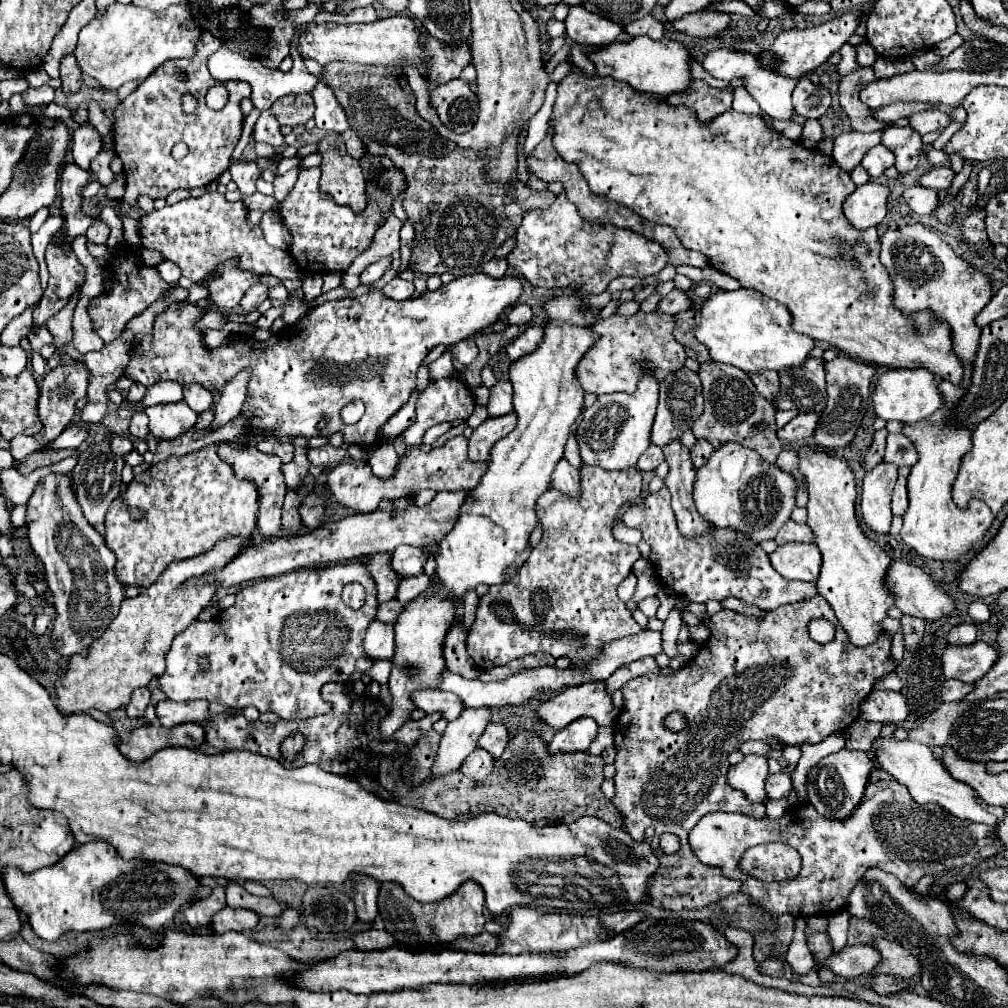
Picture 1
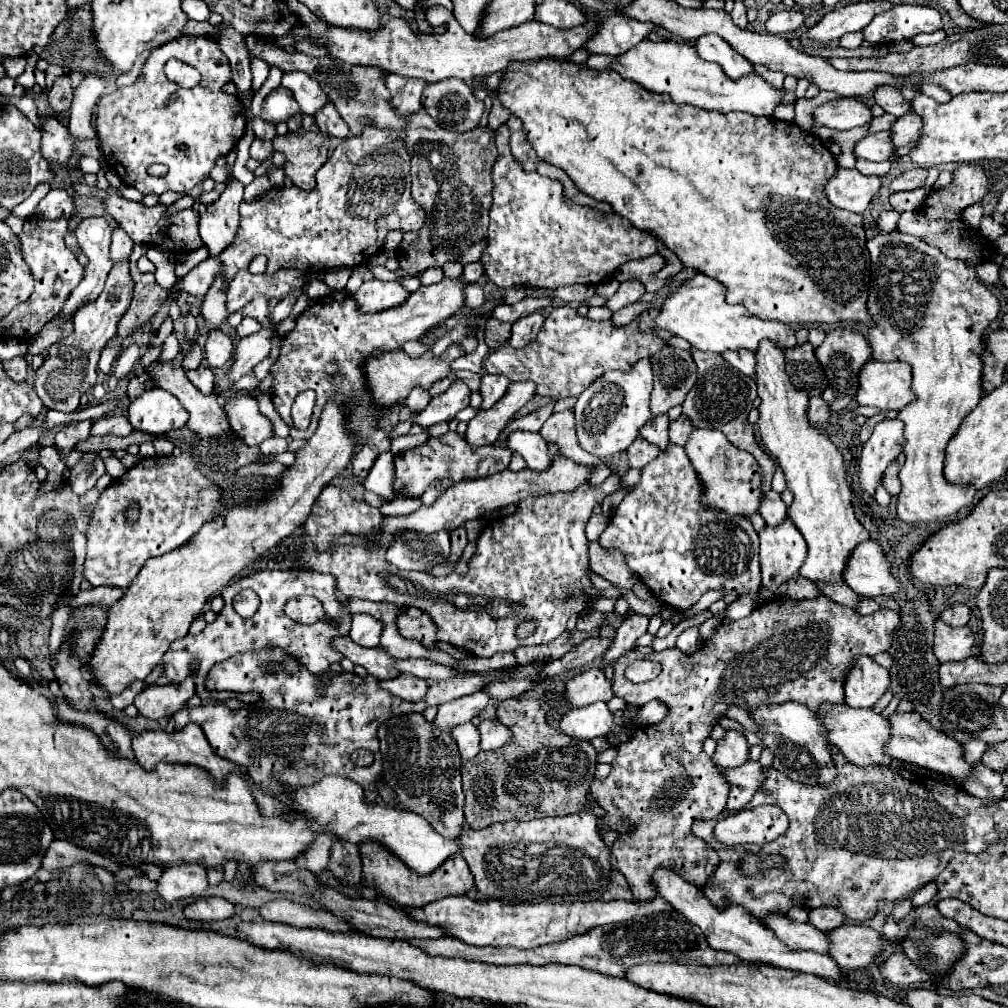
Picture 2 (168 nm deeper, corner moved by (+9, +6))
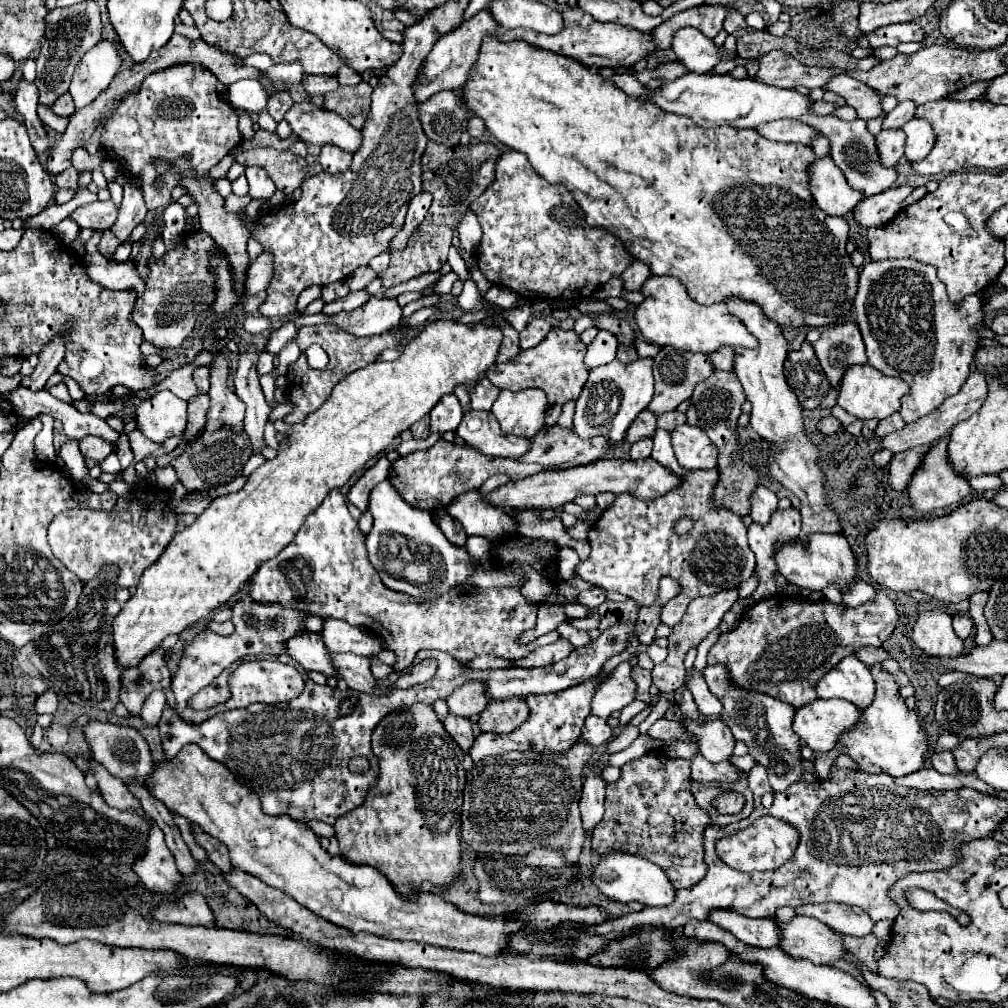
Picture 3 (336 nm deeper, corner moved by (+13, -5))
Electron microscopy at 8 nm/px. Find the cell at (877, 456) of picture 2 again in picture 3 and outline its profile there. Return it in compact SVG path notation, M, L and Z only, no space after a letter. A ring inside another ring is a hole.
M974 370L956 396L950 396L948 400L944 400L944 404L940 404L940 408L936 408L936 412L932 412L932 414L928 414L928 416L924 416L924 418L920 418L920 420L916 420L912 424L906 424L906 428L902 428L898 432L892 432L892 434L884 436L882 438L882 448L890 450L892 454L898 454L898 452L904 452L904 450L910 450L910 448L934 442L938 438L944 438L954 424L970 418L976 412L976 408L980 408L984 404L986 392L988 392L988 388L986 388L984 374L978 372L978 370Z

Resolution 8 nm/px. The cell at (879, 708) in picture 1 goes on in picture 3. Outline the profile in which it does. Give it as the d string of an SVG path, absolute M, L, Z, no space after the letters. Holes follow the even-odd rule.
M848 656L844 660L840 660L840 664L836 664L836 668L832 668L832 672L826 672L818 682L816 682L816 692L820 698L842 698L852 702L858 708L866 708L872 698L874 698L874 680L870 674L870 668L866 664L862 664L858 658Z

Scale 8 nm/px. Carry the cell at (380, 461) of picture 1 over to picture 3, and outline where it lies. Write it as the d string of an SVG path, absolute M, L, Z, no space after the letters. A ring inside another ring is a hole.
M390 480L380 482L372 494L370 494L370 508L374 516L374 526L370 534L366 536L366 548L368 548L368 560L380 574L386 588L392 588L394 592L404 592L414 598L422 600L434 600L436 596L442 596L444 592L452 590L454 586L466 584L466 580L482 568L484 572L492 572L498 568L498 564L492 560L492 556L486 552L480 560L474 560L466 548L460 548L442 534L442 530L434 524L432 514L412 508L390 484ZM422 568L422 574L416 574L414 570Z

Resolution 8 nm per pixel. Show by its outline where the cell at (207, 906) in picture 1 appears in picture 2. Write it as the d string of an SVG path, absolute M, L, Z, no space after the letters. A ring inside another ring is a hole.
M196 863L168 867L158 881L158 893L168 903L198 899L208 889L206 869Z

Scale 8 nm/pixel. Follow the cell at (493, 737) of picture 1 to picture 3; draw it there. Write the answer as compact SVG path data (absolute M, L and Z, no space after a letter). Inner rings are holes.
M600 672L598 676L574 686L574 688L568 688L568 690L562 690L562 692L556 692L556 694L536 694L536 696L526 696L526 704L530 708L530 714L528 714L528 720L512 730L508 736L500 736L500 734L492 734L492 732L486 732L486 734L480 734L472 748L470 748L470 758L474 762L480 762L482 758L486 756L498 756L498 754L508 754L512 750L516 752L528 752L530 748L534 752L554 752L554 754L564 754L568 748L572 748L578 740L580 740L580 730L584 726L584 720L586 716L590 714L590 702L592 702L592 696L596 692L596 688L604 682L604 678L608 678L612 674L610 672Z

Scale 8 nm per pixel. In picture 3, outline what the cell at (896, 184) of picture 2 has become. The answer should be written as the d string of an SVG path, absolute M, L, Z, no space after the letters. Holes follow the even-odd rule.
M898 186L872 198L864 198L852 212L854 220L866 228L882 226L896 216L896 210L902 208L902 202L910 192L912 192L910 186Z

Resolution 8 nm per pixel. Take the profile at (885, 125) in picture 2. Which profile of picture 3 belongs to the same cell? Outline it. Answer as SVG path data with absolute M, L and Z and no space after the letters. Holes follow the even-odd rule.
M904 100L904 102L898 102L898 106L886 114L884 118L884 130L888 128L902 128L908 120L914 118L914 112L916 112L916 104L912 104L912 100Z

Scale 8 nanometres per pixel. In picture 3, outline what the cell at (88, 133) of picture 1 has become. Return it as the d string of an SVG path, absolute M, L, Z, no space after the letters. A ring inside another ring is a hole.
M100 40L90 48L80 60L68 90L76 108L84 108L94 102L94 98L110 86L120 66L122 58L110 40Z

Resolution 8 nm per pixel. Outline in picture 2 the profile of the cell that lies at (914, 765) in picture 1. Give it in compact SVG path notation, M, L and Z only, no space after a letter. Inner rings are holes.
M824 705L820 711L820 721L830 731L830 743L836 745L844 753L844 757L848 757L848 761L852 761L854 765L862 765L862 767L878 765L878 767L910 769L908 763L902 763L900 759L888 757L886 745L888 745L888 739L892 737L890 735L892 731L890 731L888 721L882 715L874 713L872 709L852 709L848 705Z

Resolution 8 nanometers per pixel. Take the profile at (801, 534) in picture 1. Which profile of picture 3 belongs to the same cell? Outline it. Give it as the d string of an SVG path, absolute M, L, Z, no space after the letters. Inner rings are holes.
M766 486L754 488L750 496L750 518L756 524L766 524L776 508L778 508L778 496L772 490L768 490Z

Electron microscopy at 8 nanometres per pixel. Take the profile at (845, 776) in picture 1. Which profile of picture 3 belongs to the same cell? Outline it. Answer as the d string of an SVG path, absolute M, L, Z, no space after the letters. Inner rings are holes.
M706 666L704 680L710 692L722 702L722 720L728 724L736 740L742 740L748 746L750 756L768 768L770 786L774 792L786 790L792 782L800 780L800 738L792 732L792 716L794 708L776 700L774 696L764 696L762 692L748 692L744 688L736 688L732 678L728 676L728 668L724 666Z

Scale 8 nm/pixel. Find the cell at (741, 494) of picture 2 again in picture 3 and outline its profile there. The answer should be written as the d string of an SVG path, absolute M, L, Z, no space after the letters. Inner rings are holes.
M682 424L672 430L672 448L678 464L686 470L698 470L698 468L716 468L718 450L708 440L702 428Z

